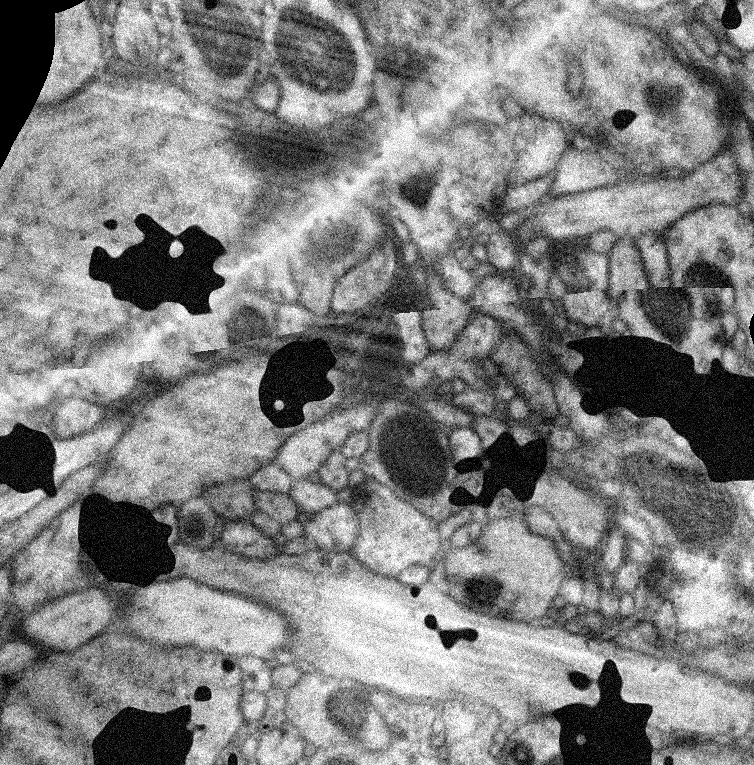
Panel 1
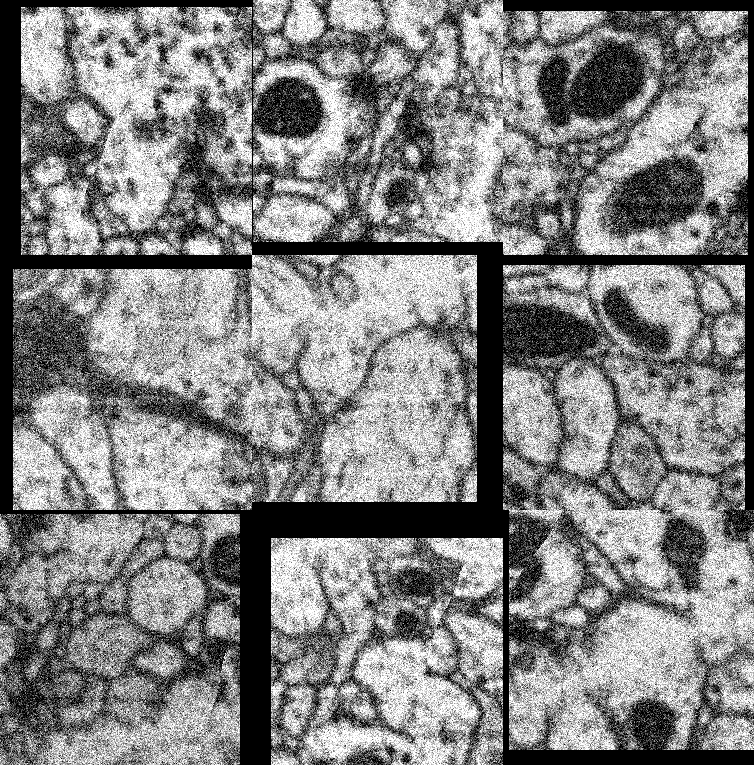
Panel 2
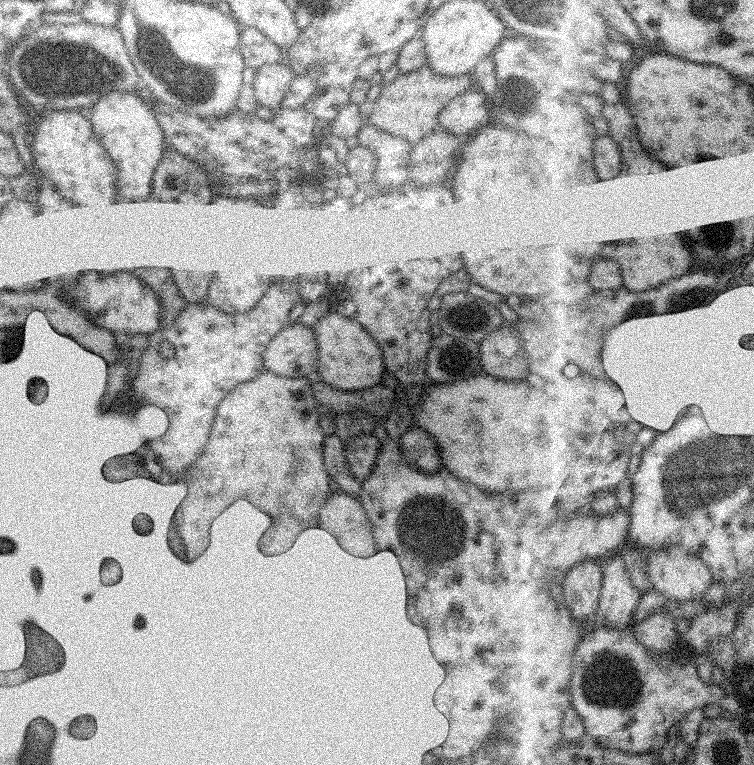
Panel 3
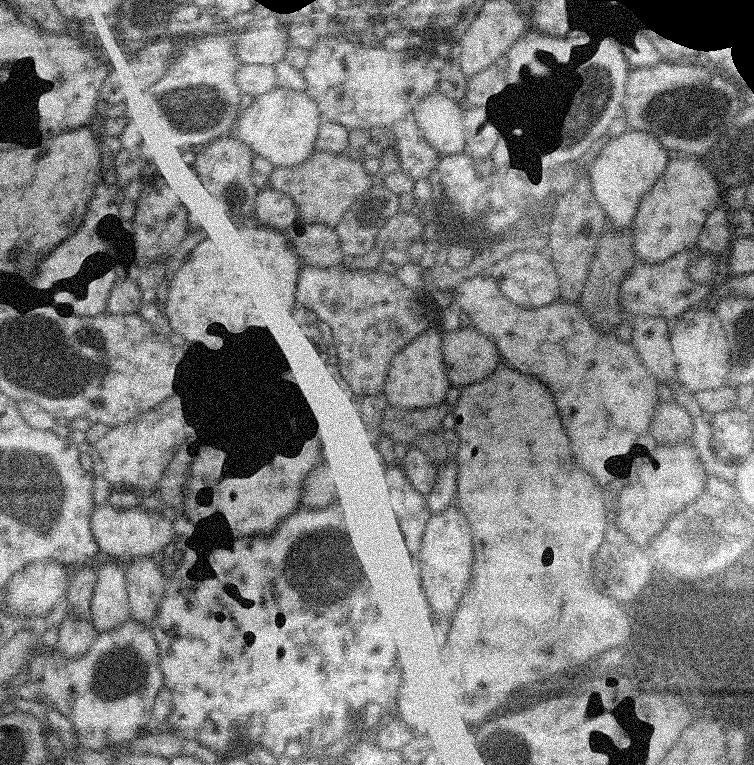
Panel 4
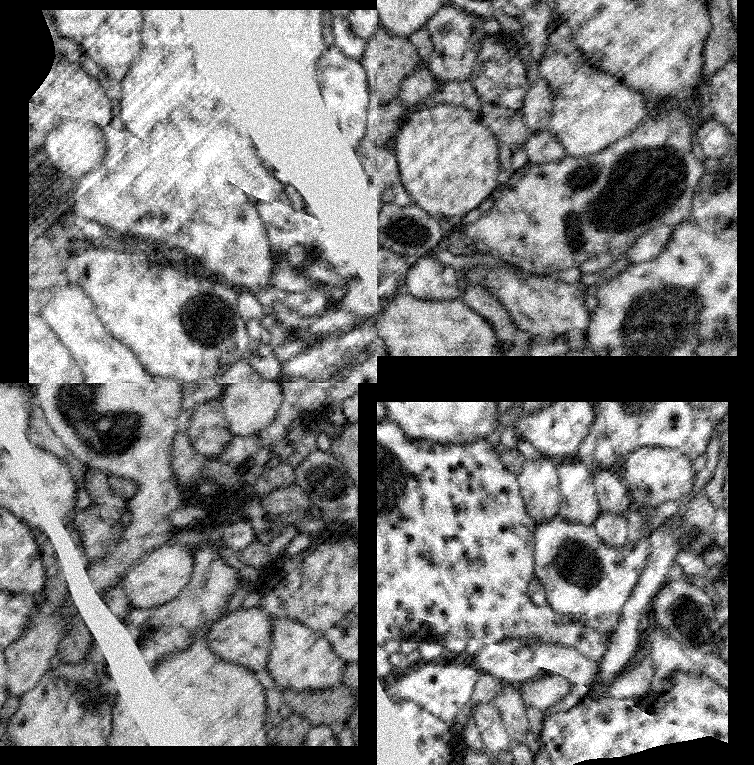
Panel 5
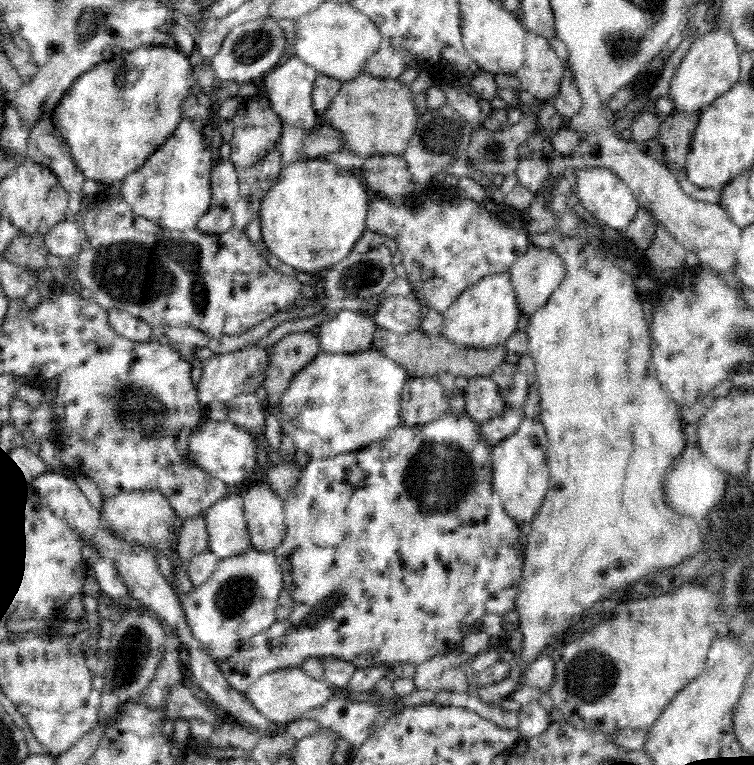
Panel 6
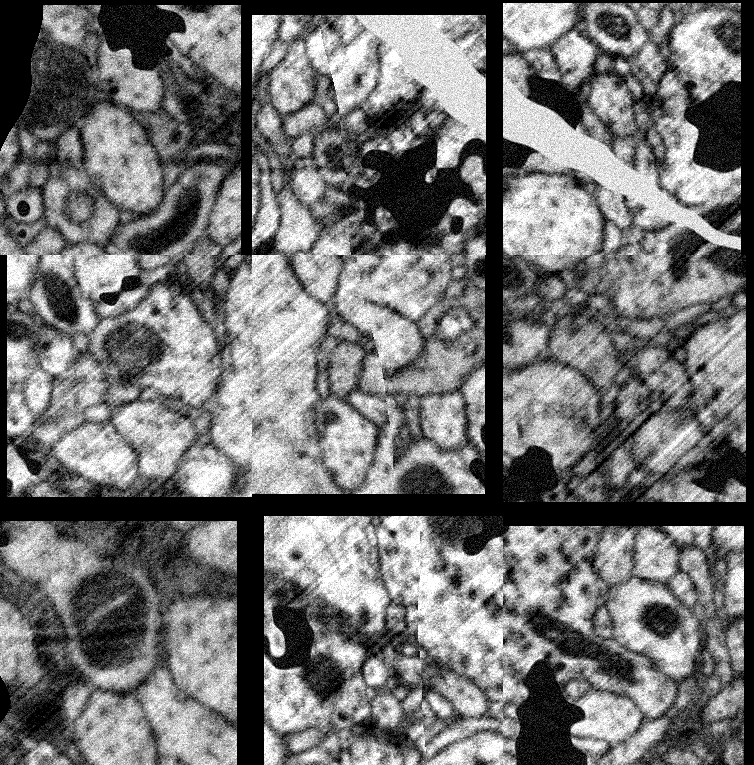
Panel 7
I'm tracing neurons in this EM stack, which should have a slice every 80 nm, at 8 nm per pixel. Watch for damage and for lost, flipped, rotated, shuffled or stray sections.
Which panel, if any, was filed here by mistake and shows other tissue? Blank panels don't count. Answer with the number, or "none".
1

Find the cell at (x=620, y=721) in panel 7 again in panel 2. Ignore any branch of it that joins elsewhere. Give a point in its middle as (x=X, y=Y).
(x=291, y=219)

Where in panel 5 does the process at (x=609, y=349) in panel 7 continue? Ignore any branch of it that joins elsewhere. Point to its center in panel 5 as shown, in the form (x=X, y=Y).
(x=484, y=304)

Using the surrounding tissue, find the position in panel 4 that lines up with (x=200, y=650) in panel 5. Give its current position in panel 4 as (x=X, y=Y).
(x=500, y=367)

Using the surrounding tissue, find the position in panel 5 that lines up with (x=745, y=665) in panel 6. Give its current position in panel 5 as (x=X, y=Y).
(x=61, y=334)

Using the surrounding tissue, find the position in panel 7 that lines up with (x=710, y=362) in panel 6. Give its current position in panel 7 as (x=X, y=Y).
(x=167, y=358)

